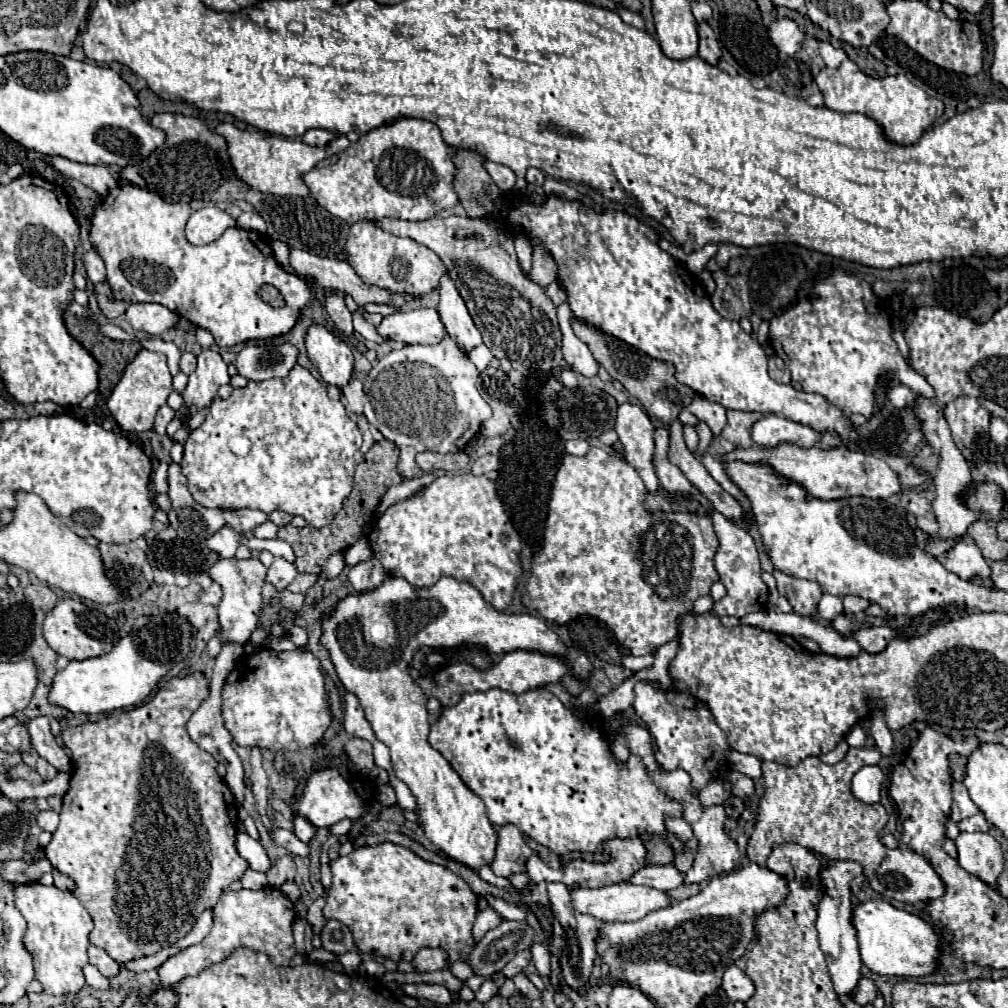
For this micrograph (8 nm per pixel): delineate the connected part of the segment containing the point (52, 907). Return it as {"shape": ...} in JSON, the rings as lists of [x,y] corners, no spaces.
{"shape":[[[20,884],[14,890],[14,904],[28,922],[24,948],[32,954],[36,980],[42,984],[42,992],[50,996],[78,994],[80,988],[86,984],[82,968],[88,964],[88,934],[94,926],[86,908],[72,892],[64,892],[56,886],[44,884]]]}

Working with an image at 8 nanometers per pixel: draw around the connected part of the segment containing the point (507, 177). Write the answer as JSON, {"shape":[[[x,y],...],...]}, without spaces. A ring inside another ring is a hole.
{"shape":[[[486,160],[486,162],[484,162],[484,168],[486,168],[486,172],[490,174],[492,182],[494,182],[500,190],[508,192],[508,190],[514,186],[516,174],[514,174],[514,170],[508,170],[508,166],[496,164],[496,162],[488,162],[488,160]]]}

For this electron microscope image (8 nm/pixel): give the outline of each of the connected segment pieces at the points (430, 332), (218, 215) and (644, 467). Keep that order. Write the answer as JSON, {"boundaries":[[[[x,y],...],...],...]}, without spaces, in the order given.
{"boundaries":[[[[414,308],[386,316],[378,332],[396,344],[436,344],[448,336],[436,308]]],[[[208,206],[208,208],[200,208],[196,210],[188,224],[186,224],[186,238],[188,242],[202,246],[202,244],[210,244],[216,238],[222,236],[222,232],[230,226],[234,226],[236,222],[220,208],[216,206]]],[[[618,406],[616,434],[624,446],[626,462],[640,474],[648,492],[658,490],[660,482],[654,470],[654,426],[640,406]]]]}

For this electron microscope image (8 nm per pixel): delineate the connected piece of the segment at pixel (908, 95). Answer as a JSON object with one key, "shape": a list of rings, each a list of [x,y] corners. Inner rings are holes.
{"shape":[[[846,58],[838,68],[822,68],[816,76],[816,84],[824,96],[824,106],[836,112],[858,112],[872,118],[884,132],[886,140],[910,146],[916,144],[918,138],[942,116],[944,104],[932,96],[928,96],[922,88],[912,84],[906,76],[886,76],[872,78],[860,72],[858,64]]]}

